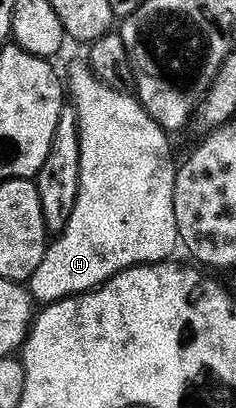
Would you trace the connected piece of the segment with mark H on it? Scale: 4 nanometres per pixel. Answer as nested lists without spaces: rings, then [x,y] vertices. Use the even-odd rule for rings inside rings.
[[[78,60],[72,64],[69,75],[67,77],[67,94],[71,99],[71,104],[77,110],[77,123],[83,126],[83,133],[81,134],[81,171],[79,178],[85,178],[85,184],[93,186],[93,182],[101,182],[101,184],[109,184],[109,186],[117,186],[121,188],[121,194],[129,194],[129,202],[133,206],[133,210],[75,210],[71,212],[71,220],[67,224],[67,228],[63,234],[56,235],[49,243],[49,251],[43,256],[43,264],[39,264],[39,268],[35,268],[35,276],[31,276],[27,283],[27,289],[33,296],[34,303],[48,304],[51,302],[62,302],[64,298],[71,298],[74,294],[85,294],[89,290],[96,290],[105,282],[110,282],[116,274],[122,274],[124,270],[130,270],[132,266],[148,266],[154,262],[167,262],[174,257],[173,254],[179,250],[179,243],[181,237],[179,236],[179,228],[175,220],[175,184],[177,183],[177,172],[179,169],[178,163],[173,163],[173,150],[169,147],[170,135],[162,126],[157,123],[153,117],[147,113],[137,101],[132,93],[124,90],[113,90],[107,84],[103,84],[89,69],[84,61]],[[141,152],[147,152],[147,162],[143,162],[139,156]]]

